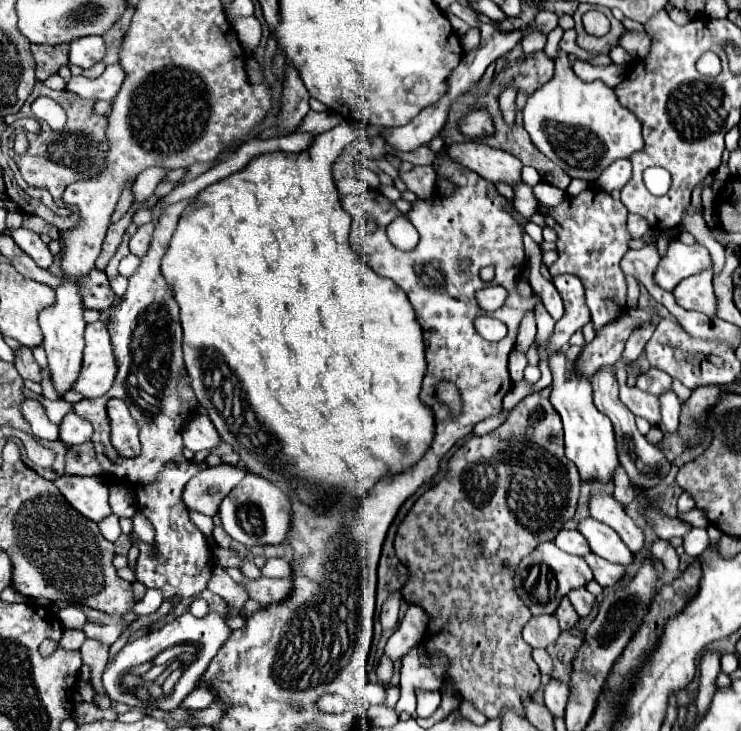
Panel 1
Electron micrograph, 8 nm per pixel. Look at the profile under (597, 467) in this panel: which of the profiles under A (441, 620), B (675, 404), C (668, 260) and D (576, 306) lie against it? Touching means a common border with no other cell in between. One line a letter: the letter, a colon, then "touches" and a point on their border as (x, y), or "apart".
A: touches (572, 461)
B: apart
C: apart
D: touches (554, 352)

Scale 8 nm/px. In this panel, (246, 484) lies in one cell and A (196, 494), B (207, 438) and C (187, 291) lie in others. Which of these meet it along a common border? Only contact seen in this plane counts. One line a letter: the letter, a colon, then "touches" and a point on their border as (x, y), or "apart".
A: touches (227, 494)
B: apart
C: touches (272, 482)

